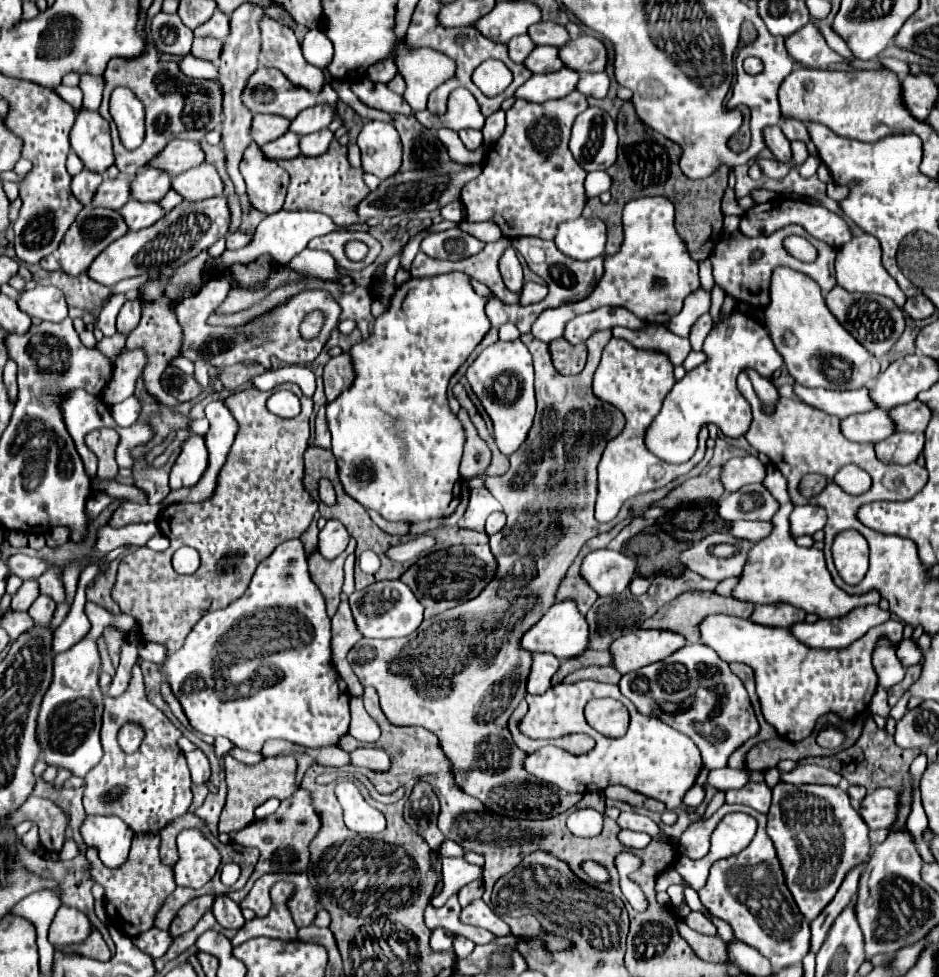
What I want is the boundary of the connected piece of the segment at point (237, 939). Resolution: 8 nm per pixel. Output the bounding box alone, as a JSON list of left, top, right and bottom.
[232,904,298,946]

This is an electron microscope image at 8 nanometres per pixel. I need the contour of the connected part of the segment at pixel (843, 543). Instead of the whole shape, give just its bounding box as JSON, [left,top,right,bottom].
[832,530,868,584]

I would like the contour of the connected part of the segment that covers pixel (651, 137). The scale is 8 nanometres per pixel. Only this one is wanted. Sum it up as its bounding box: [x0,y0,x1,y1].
[582,102,730,262]

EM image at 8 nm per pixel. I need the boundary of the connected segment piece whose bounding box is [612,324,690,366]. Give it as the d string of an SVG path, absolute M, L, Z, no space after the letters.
M646 324L638 330L630 330L630 328L612 328L612 334L618 338L624 338L628 342L632 342L638 348L648 348L648 350L662 350L666 354L670 354L670 360L674 366L682 364L684 358L690 352L690 342L688 338L680 338L676 334L672 334L666 326L662 324Z

